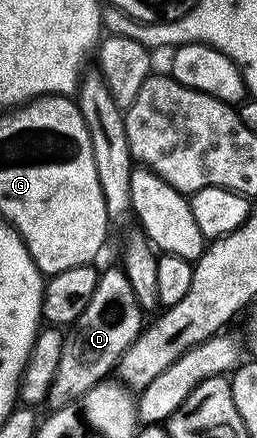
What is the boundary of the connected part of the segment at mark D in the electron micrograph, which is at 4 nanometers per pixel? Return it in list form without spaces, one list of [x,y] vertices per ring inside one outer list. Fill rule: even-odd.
[[[116,267],[108,271],[106,269],[100,276],[98,288],[90,299],[90,305],[65,334],[62,360],[48,392],[47,408],[51,412],[56,412],[69,404],[74,404],[95,386],[107,380],[145,327],[146,314],[138,303],[133,285],[123,268]]]

